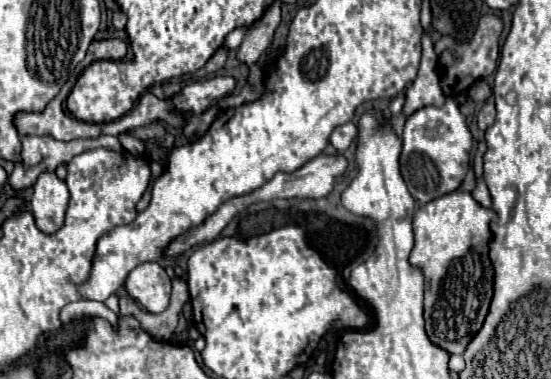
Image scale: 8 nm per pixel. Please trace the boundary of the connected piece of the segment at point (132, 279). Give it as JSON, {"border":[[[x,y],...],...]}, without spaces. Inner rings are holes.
{"border":[[[158,262],[138,264],[126,278],[126,296],[138,300],[152,314],[166,310],[170,302],[170,276]]]}

